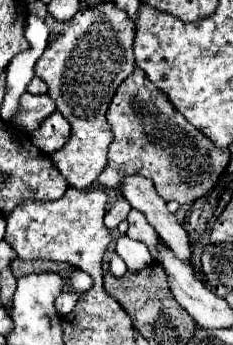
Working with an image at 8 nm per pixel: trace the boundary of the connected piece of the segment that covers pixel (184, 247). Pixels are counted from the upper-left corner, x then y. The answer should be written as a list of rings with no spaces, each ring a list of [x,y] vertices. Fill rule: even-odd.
[[[129,174],[121,178],[119,190],[123,198],[131,204],[131,208],[145,214],[147,222],[155,228],[159,238],[175,252],[175,256],[191,264],[189,236],[181,222],[177,222],[177,218],[167,210],[165,200],[155,192],[153,182],[145,176]]]

